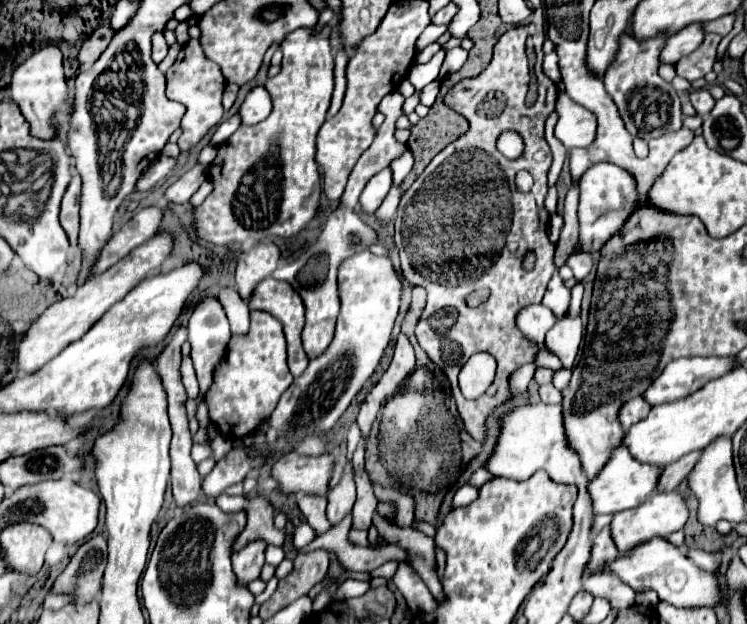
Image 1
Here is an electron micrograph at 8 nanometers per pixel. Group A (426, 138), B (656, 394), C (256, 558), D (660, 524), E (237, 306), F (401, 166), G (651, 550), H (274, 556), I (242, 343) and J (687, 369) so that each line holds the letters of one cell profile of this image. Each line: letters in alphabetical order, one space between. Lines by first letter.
A
B J
C
D
E
F
G
H
I

